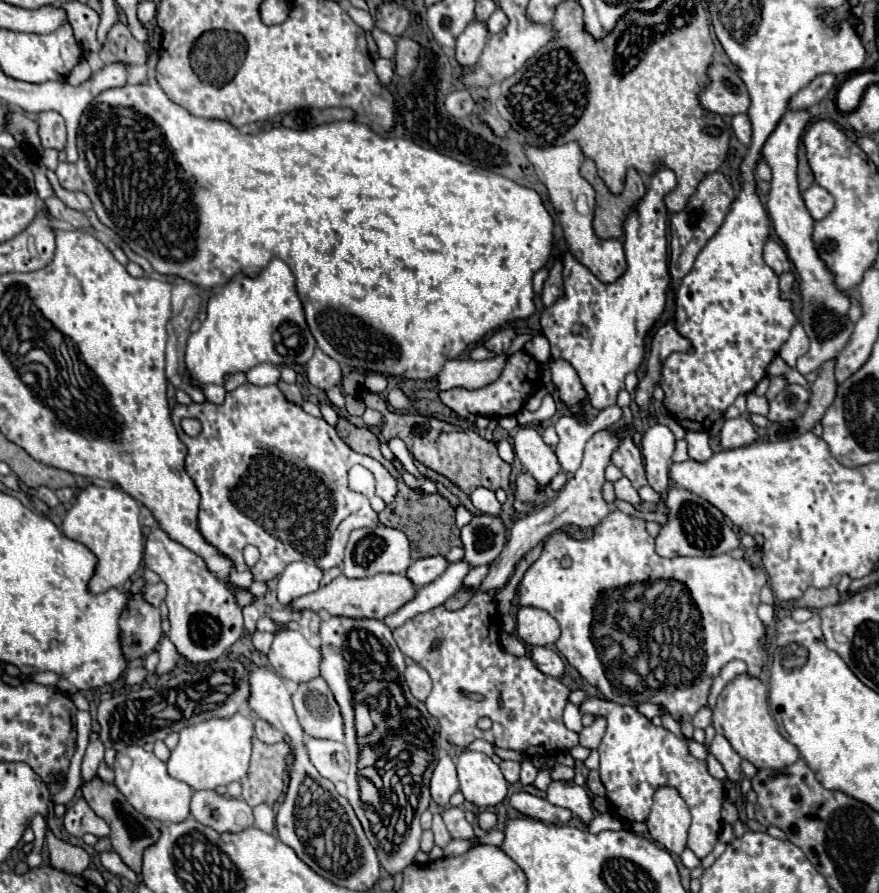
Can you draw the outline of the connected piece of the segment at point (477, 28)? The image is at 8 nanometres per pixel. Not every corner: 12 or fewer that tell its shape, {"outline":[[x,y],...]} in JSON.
{"outline":[[477,18],[457,38],[457,62],[467,68],[481,56],[489,30]]}

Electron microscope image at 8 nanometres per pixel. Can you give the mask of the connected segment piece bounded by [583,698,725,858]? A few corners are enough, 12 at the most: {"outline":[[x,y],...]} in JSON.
{"outline":[[587,698],[607,718],[601,780],[613,812],[645,822],[671,786],[693,816],[705,858],[725,788],[685,740],[635,706]]}

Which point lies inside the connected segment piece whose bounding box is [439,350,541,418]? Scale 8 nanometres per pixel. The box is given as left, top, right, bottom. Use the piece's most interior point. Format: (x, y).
(521, 376)

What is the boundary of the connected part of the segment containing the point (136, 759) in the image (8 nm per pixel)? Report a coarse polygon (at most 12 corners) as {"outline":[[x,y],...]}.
{"outline":[[141,746],[117,752],[115,786],[143,816],[183,822],[193,790]]}

